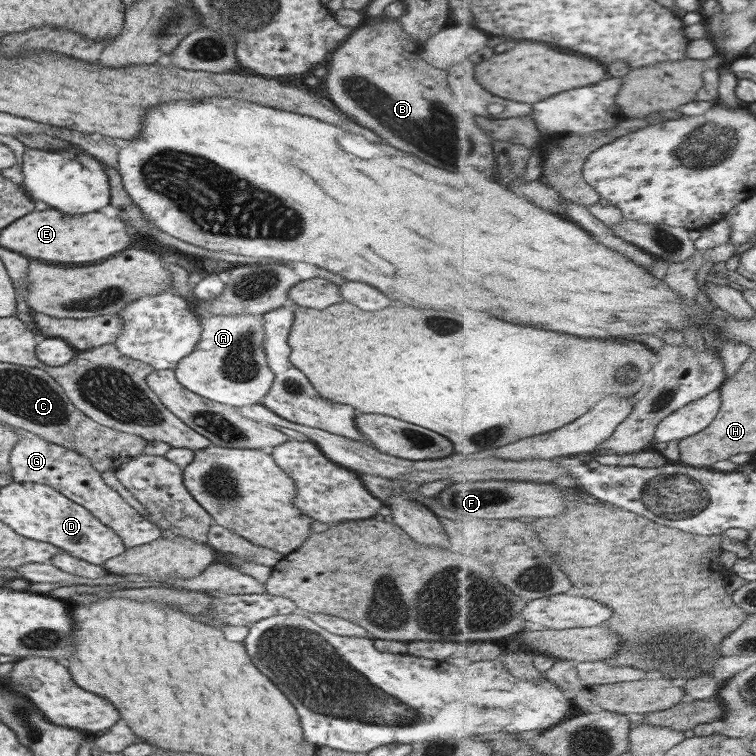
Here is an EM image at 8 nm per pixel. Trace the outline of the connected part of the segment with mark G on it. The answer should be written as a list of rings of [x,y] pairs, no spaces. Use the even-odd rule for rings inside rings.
[[[10,426],[19,434],[9,456],[14,482],[36,482],[51,486],[66,498],[87,508],[104,526],[112,528],[127,547],[142,546],[161,538],[160,529],[128,505],[116,490],[104,483],[101,472],[95,469],[89,458],[68,447],[48,442],[41,436]]]

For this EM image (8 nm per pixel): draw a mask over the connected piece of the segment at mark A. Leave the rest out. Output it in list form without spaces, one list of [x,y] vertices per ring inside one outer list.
[[[255,314],[200,316],[201,337],[196,348],[178,361],[175,377],[193,393],[233,407],[261,404],[275,374],[268,366],[264,341],[264,317]]]

